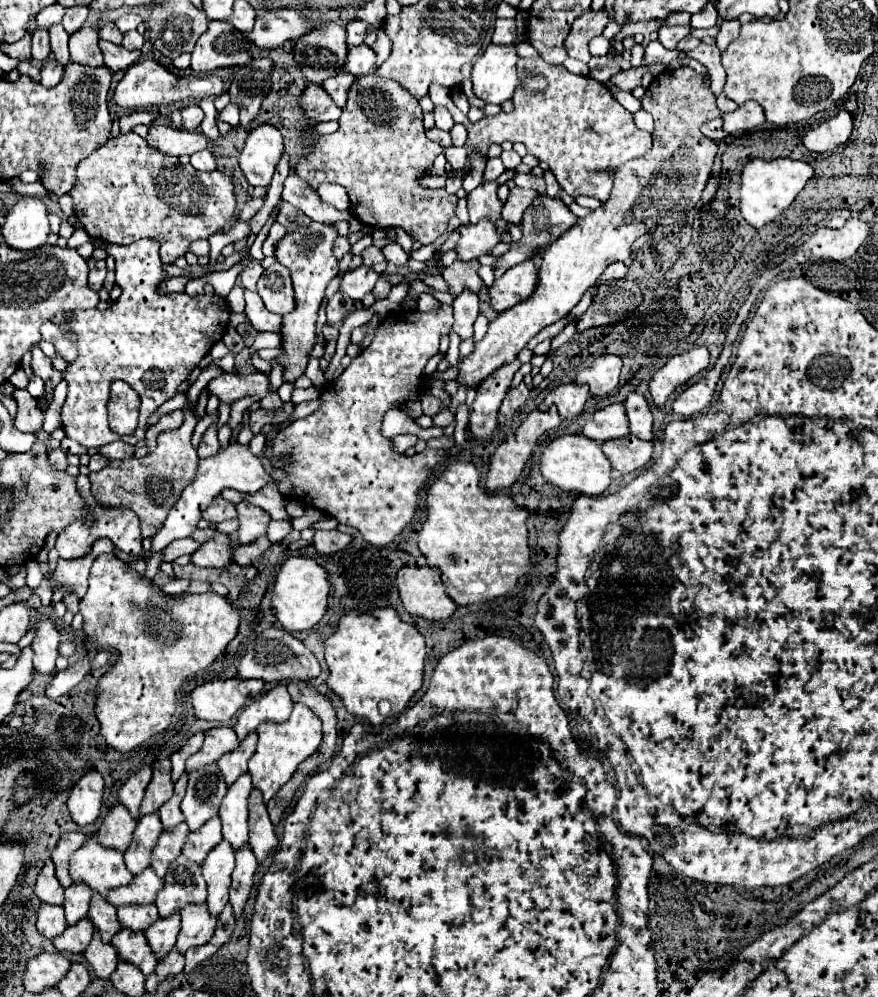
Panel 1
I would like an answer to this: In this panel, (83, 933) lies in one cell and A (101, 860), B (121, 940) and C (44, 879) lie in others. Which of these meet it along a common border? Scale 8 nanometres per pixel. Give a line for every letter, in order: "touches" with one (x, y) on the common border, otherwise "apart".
A: apart
B: apart
C: apart

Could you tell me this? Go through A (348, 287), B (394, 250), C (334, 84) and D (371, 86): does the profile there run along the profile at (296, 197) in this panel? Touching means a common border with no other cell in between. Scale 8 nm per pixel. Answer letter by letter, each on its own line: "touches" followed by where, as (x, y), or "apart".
A: apart
B: apart
C: apart
D: touches (305, 181)

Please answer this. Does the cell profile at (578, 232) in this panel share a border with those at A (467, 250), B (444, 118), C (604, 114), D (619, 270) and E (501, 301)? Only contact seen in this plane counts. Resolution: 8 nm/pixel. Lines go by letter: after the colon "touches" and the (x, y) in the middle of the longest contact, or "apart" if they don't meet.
A: apart
B: apart
C: touches (637, 158)
D: touches (607, 267)
E: touches (528, 295)

